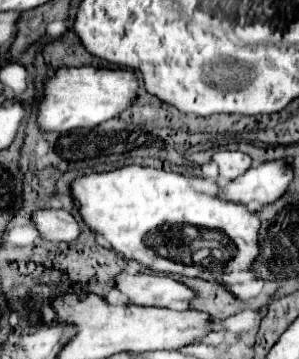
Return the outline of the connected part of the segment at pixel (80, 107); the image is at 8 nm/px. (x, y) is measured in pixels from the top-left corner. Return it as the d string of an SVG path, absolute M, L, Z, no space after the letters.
M92 66L60 68L52 78L46 80L44 98L40 100L38 124L42 130L56 130L56 132L68 132L68 130L76 130L76 128L94 128L98 124L130 110L134 106L136 98L138 98L138 78L130 70L100 70L100 68L92 68Z

